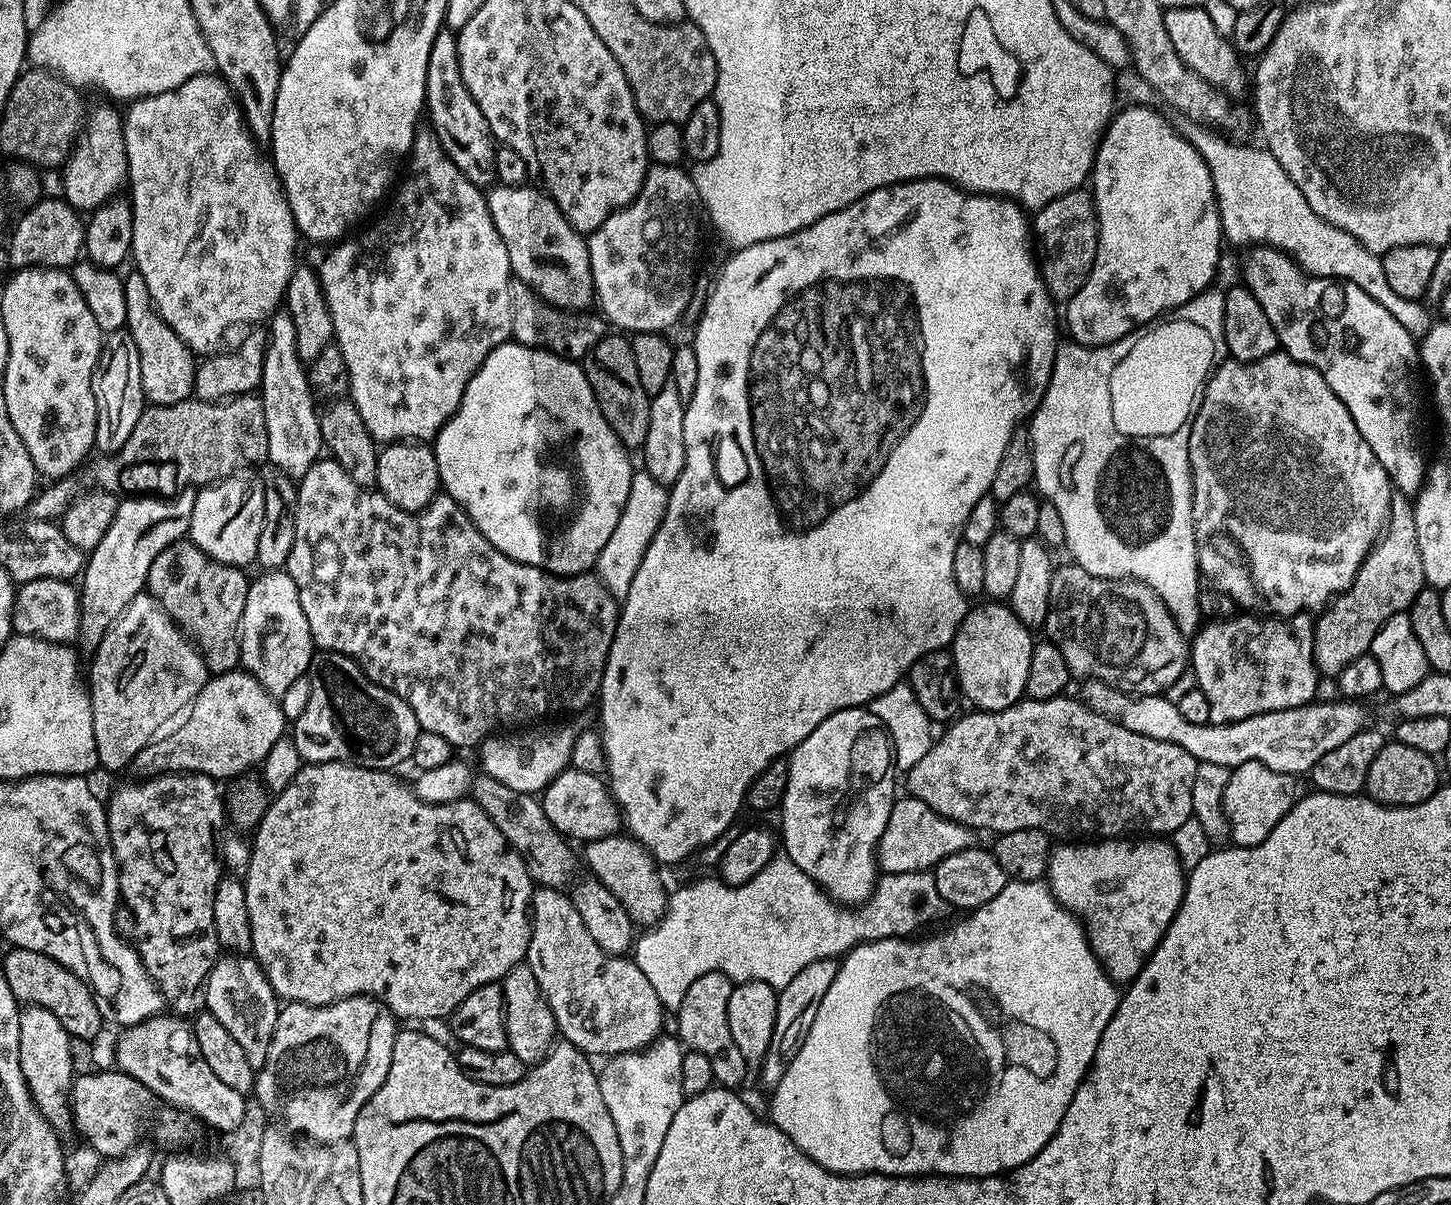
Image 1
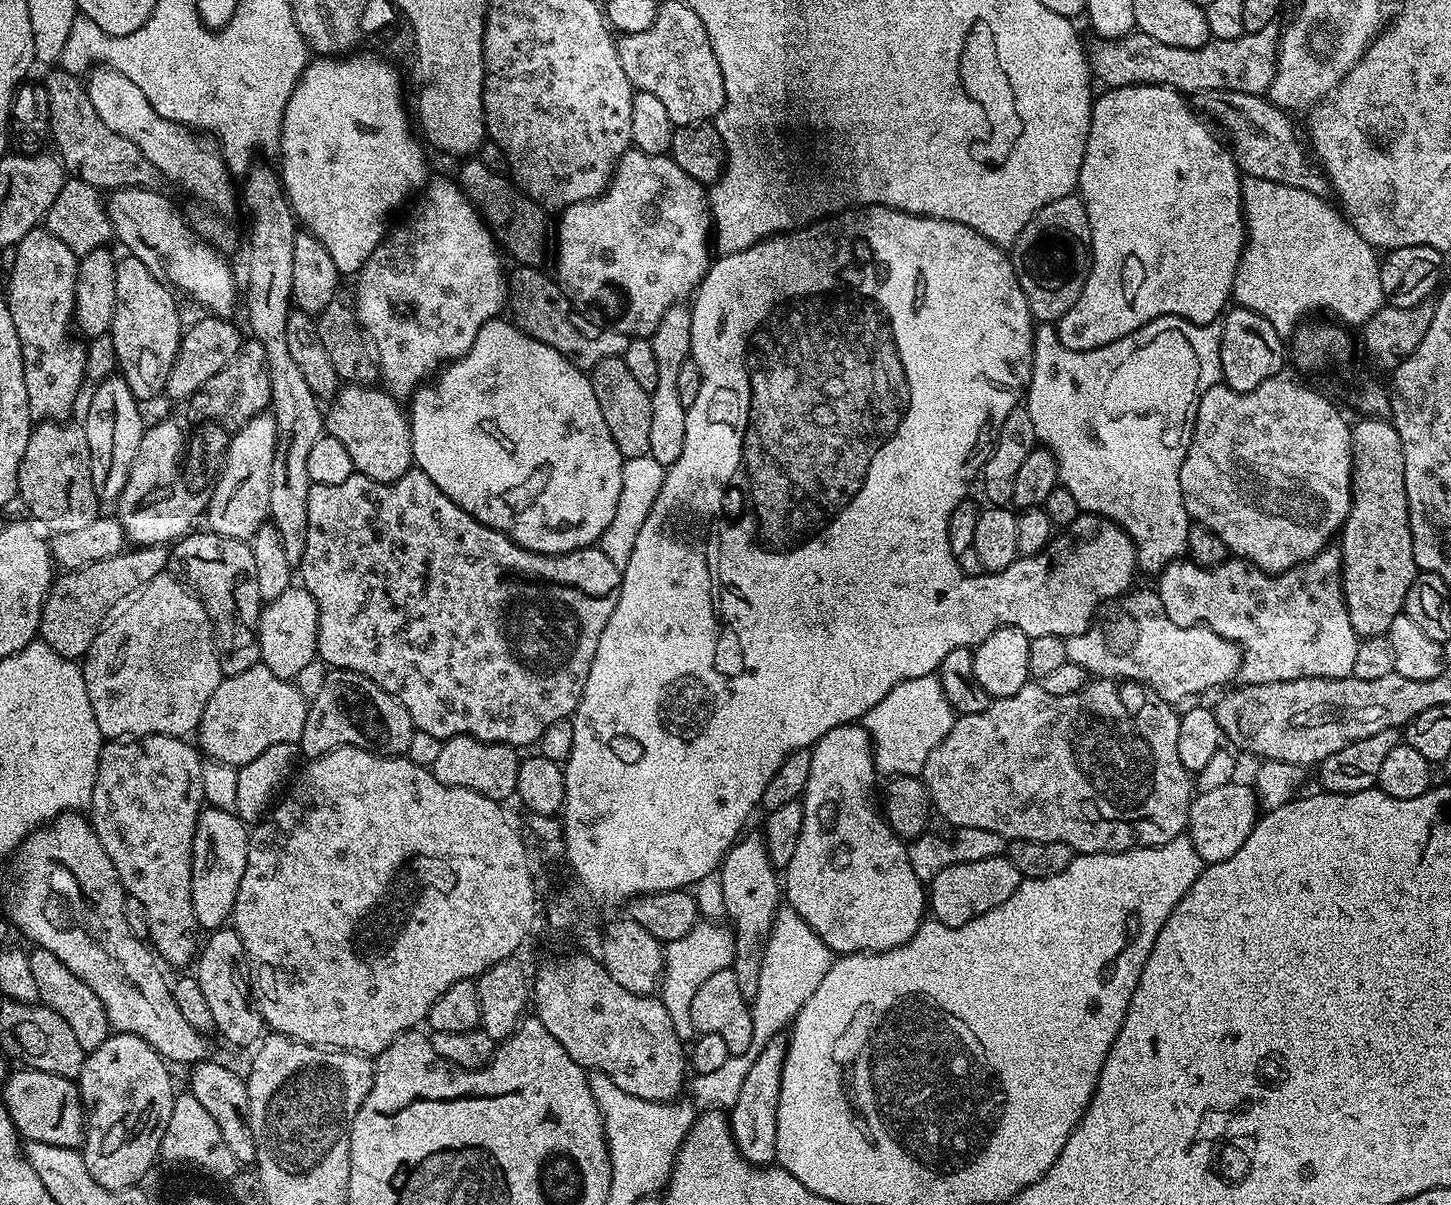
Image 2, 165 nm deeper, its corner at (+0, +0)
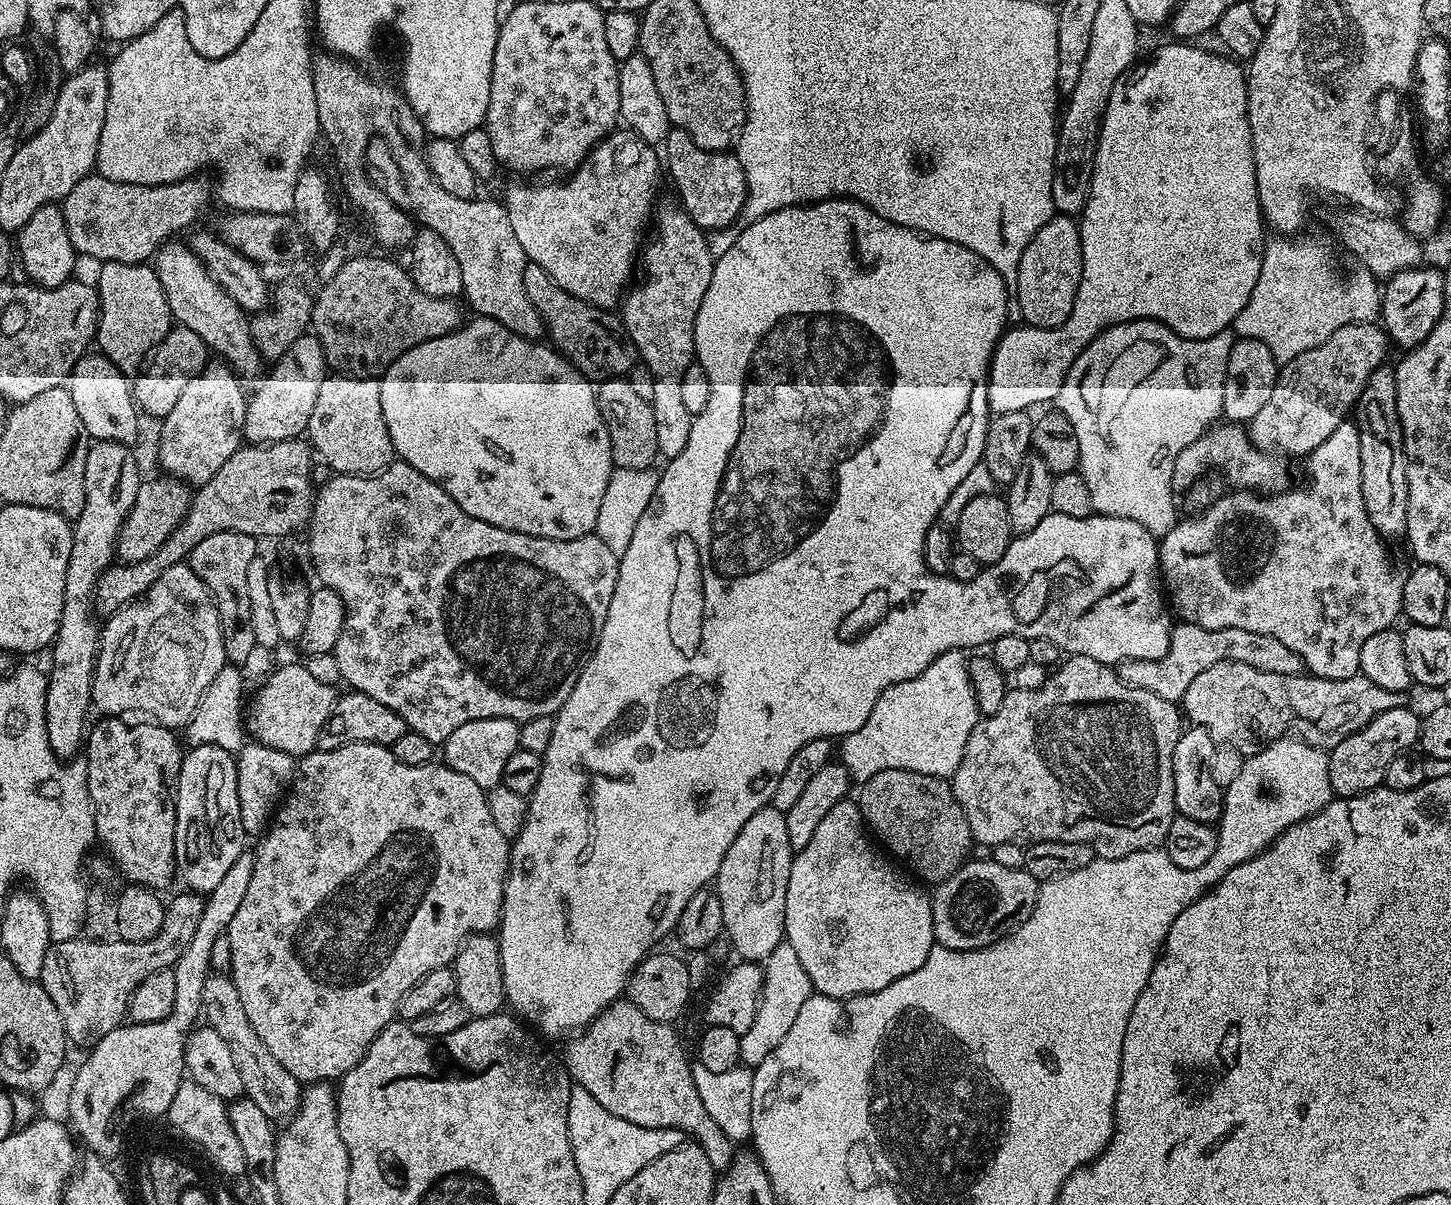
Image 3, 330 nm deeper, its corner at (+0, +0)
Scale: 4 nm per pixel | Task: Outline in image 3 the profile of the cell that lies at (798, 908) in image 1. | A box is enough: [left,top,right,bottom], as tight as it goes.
[740,942,814,1066]

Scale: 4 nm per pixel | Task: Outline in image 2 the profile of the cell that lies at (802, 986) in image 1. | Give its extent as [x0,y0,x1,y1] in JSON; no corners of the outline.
[730,1034,787,1166]

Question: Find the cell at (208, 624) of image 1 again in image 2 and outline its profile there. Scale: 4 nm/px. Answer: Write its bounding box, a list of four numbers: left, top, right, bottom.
[168,530,262,677]

